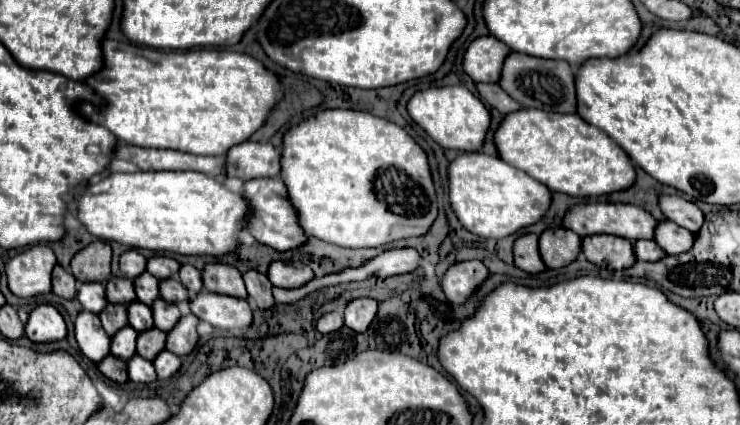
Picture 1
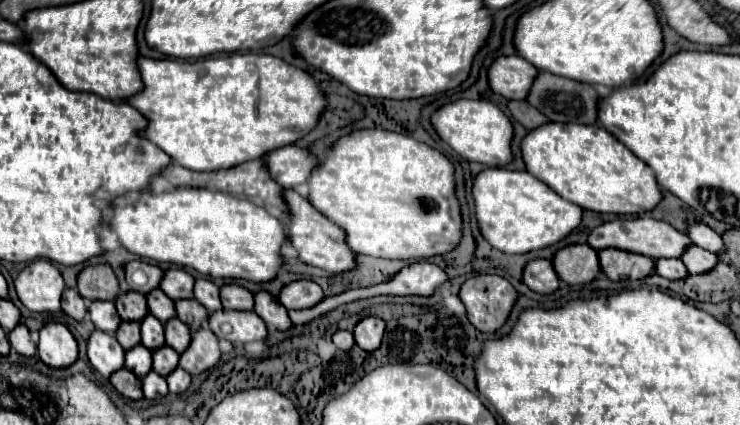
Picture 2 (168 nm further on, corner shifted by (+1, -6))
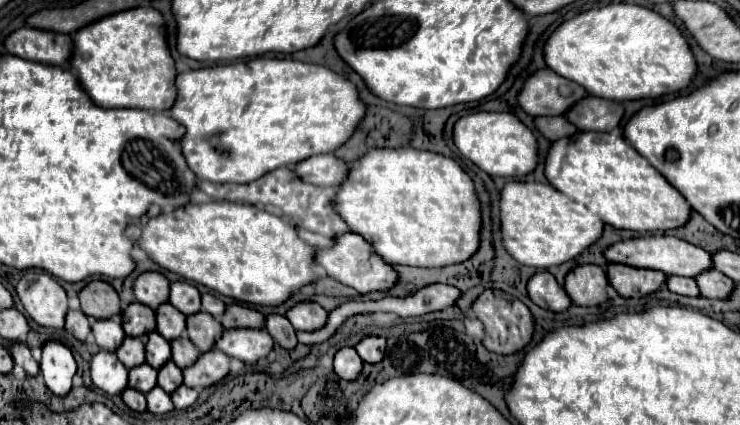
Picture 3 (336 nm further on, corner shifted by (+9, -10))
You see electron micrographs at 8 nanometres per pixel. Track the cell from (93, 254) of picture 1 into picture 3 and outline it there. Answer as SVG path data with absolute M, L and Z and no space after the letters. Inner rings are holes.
M90 281L80 293L80 307L88 317L108 319L120 313L120 297L106 281Z

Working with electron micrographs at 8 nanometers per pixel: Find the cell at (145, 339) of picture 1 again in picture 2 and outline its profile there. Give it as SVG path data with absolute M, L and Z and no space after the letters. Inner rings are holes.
M164 345L160 347L160 351L154 351L154 363L152 363L152 369L162 375L162 377L168 377L176 367L178 367L178 359L180 355L176 351L172 351L172 347Z

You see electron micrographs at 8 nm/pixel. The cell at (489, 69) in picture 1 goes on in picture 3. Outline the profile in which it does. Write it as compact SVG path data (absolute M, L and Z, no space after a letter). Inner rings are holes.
M540 69L522 81L516 101L528 115L562 115L584 95L586 91L576 83L550 69Z

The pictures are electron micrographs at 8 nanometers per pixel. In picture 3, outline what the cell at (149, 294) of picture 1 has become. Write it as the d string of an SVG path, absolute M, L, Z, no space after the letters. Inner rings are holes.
M162 303L156 309L156 331L166 339L178 339L186 329L186 315L176 311L170 303Z

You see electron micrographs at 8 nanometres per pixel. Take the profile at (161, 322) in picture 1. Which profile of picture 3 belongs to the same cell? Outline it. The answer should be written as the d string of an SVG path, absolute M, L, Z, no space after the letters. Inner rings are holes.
M182 335L182 339L174 339L174 341L170 341L170 347L172 347L172 361L180 367L180 369L186 369L186 367L190 367L196 359L198 359L198 351L196 351L196 347L192 345L192 341L186 337L186 335Z

